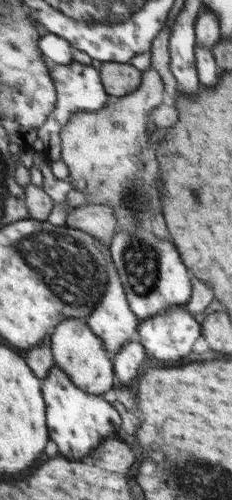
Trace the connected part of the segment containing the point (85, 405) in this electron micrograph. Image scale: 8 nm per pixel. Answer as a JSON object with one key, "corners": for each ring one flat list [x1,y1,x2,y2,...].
{"corners":[[54,365,43,381,44,398,48,403,48,426,52,440,60,446,64,456,80,460,88,456,104,438,116,434,122,426,120,412,104,396,80,388,60,365]]}

